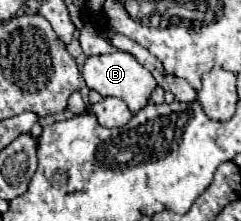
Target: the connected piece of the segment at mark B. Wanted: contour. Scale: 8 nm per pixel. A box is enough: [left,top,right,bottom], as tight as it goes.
[82,52,156,112]

